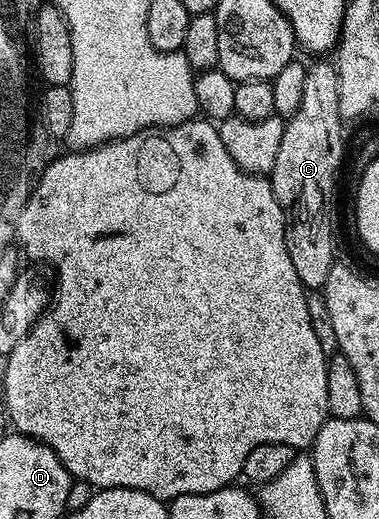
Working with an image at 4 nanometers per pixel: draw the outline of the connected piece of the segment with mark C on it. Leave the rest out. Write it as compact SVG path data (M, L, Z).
M315 59L307 65L305 91L301 95L301 107L290 114L285 124L285 135L281 135L281 151L277 151L277 163L269 175L271 190L287 220L285 243L289 247L289 259L297 270L304 290L322 290L329 271L337 264L335 257L335 176L343 161L343 128L345 122L339 115L339 73L327 59Z

